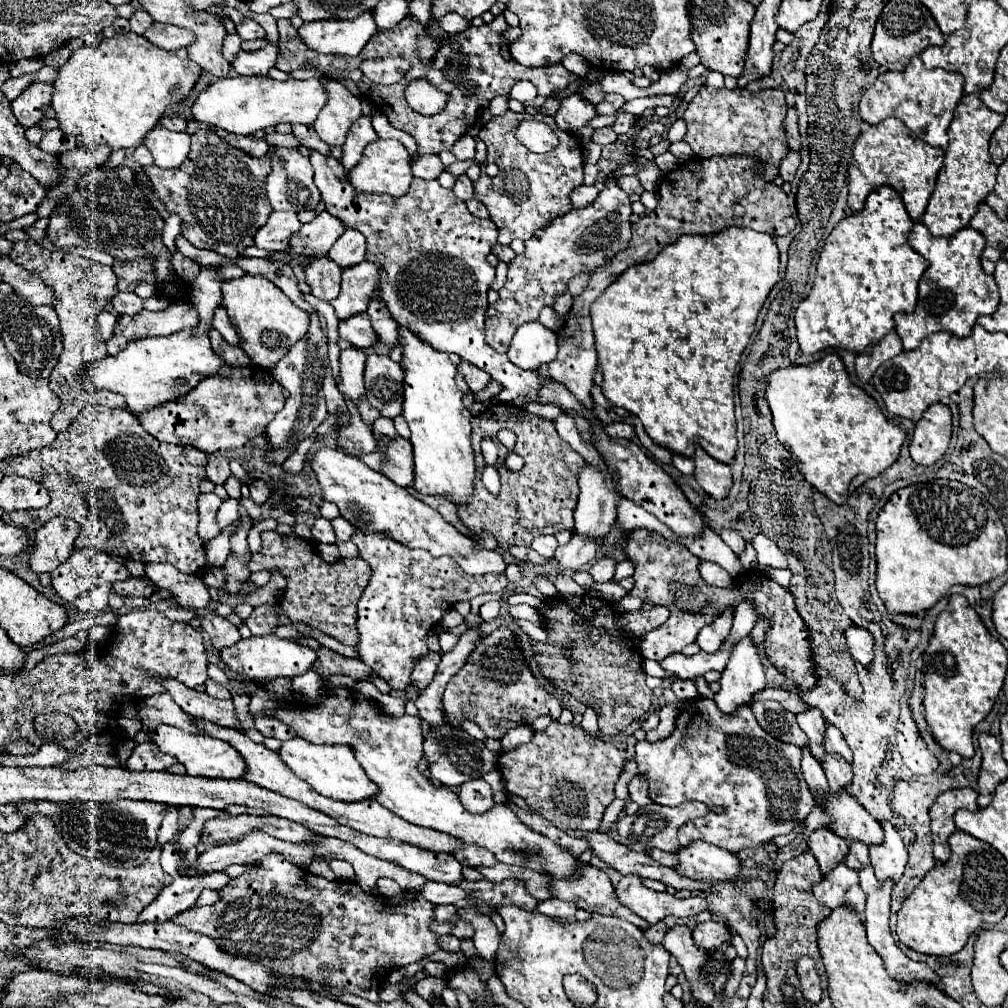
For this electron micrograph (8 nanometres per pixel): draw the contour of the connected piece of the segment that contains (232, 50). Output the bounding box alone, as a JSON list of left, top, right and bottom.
[222,34,242,58]

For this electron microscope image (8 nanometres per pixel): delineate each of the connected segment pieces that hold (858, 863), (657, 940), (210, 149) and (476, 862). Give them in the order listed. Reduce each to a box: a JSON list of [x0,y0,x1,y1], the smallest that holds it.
[[844,842,870,870],[644,922,668,944],[142,128,274,258],[456,844,496,868]]

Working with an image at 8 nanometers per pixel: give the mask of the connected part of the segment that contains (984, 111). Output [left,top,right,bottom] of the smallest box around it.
[922,94,1004,236]

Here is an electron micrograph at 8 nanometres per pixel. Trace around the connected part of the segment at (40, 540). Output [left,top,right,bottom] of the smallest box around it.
[30,516,80,574]

